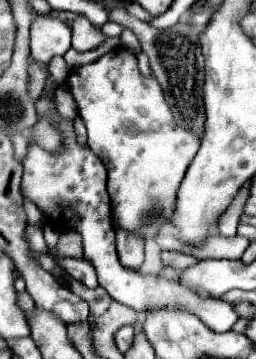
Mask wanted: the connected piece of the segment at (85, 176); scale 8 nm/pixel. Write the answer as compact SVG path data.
M41 97L37 101L39 117L53 117L65 133L65 151L63 153L47 153L37 145L29 145L27 157L23 159L23 195L29 197L43 213L47 213L47 223L55 229L77 229L83 235L85 257L93 263L99 285L119 303L135 309L137 313L147 313L151 309L187 309L195 313L209 329L229 331L233 323L239 319L235 309L227 301L197 297L189 287L179 285L175 279L167 279L163 275L141 273L137 269L127 269L121 265L117 247L115 247L115 229L111 225L111 199L107 193L107 169L103 161L89 149L77 143L75 129L69 119L63 119L55 111L55 103Z

